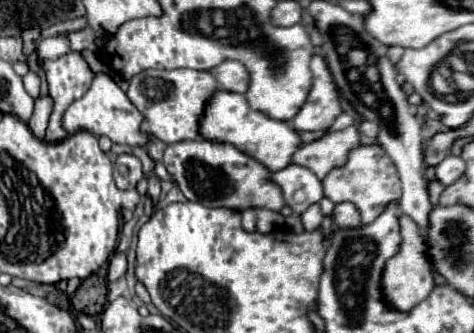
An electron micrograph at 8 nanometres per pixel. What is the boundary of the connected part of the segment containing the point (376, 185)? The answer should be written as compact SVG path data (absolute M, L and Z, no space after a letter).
M359 145L357 149L349 151L347 163L343 167L331 169L327 173L327 177L323 179L323 191L325 197L331 199L333 203L341 201L353 203L361 213L361 221L371 223L385 211L385 207L391 201L399 201L401 181L397 177L397 167L393 165L385 149L381 149L381 145Z

